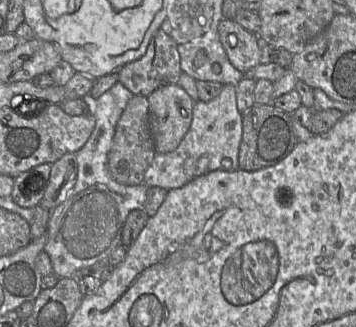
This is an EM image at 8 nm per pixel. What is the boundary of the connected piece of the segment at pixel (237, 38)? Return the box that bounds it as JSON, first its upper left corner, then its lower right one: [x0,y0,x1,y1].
[218,19,261,73]

